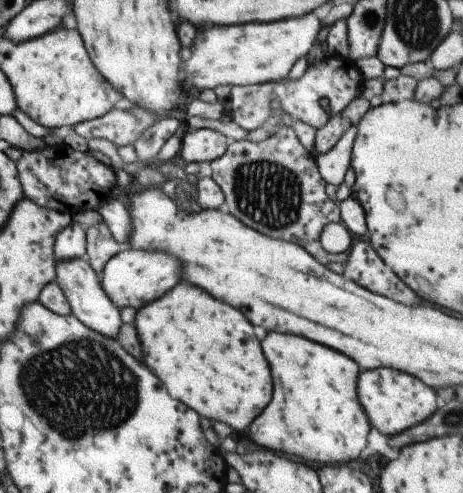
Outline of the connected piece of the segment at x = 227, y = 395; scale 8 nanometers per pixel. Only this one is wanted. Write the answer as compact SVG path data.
M179 282L161 298L138 308L132 326L140 342L145 366L161 380L163 388L171 398L183 402L200 417L219 420L227 424L233 433L242 433L249 426L249 422L267 406L271 398L269 366L261 354L257 338L253 336L253 326L245 320L245 316L239 310L219 300L213 300L207 292L191 284Z

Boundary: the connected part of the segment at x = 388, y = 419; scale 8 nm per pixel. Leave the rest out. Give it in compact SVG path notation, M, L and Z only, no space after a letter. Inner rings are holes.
M375 368L359 374L357 398L367 416L369 426L379 430L381 434L399 434L405 428L423 422L435 410L435 392L429 386L409 374L389 368Z

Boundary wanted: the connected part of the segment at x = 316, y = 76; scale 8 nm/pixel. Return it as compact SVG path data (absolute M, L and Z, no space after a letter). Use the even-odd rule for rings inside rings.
M326 53L322 61L307 65L300 78L285 77L278 81L231 87L226 111L230 120L246 131L259 128L267 120L272 106L279 107L293 120L299 119L318 129L329 120L331 114L341 112L357 96L360 82L363 78L351 59Z

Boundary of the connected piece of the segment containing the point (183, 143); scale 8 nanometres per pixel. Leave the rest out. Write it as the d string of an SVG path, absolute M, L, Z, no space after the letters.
M212 129L189 130L180 140L178 153L185 162L211 162L225 152L229 141Z

